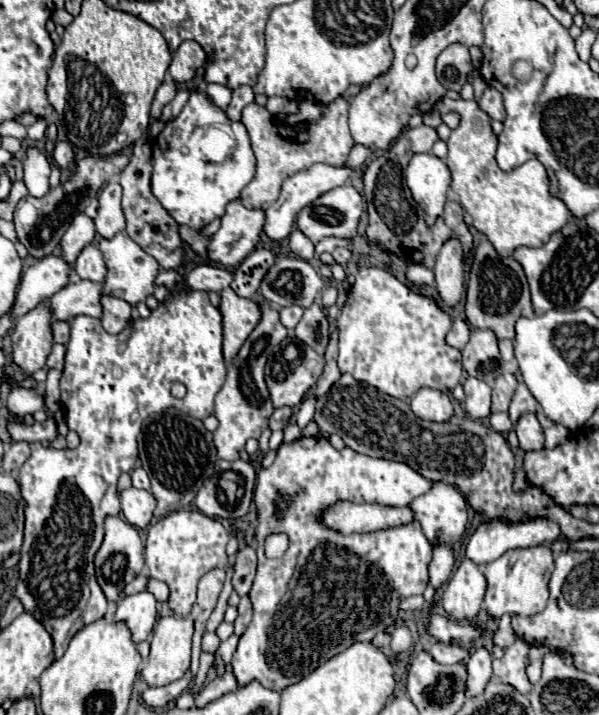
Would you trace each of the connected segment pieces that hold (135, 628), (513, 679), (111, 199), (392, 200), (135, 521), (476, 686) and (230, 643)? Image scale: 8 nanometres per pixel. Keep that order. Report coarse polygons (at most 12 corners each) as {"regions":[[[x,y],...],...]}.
{"regions":[[[151,592],[125,596],[115,612],[135,644],[147,640],[157,620]],[[517,640],[501,660],[495,676],[527,692],[525,642]],[[111,180],[99,194],[95,228],[103,238],[125,230],[121,186]],[[407,128],[363,174],[367,236],[433,268],[443,242],[473,238],[457,202],[427,226],[403,188],[415,150],[439,140]],[[131,486],[121,492],[129,524],[147,528],[153,518],[151,492]],[[477,648],[465,662],[467,696],[491,680],[491,652]],[[233,634],[219,646],[219,656],[225,668],[231,668],[231,656],[239,638]]]}

